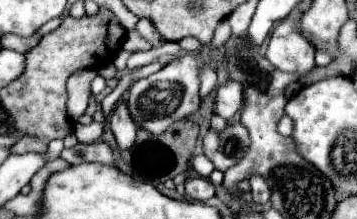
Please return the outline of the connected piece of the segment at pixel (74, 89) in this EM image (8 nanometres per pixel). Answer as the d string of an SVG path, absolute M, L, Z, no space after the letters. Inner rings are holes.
M80 69L68 77L66 93L68 93L68 115L76 121L88 107L90 99L90 83L98 75L98 69Z

